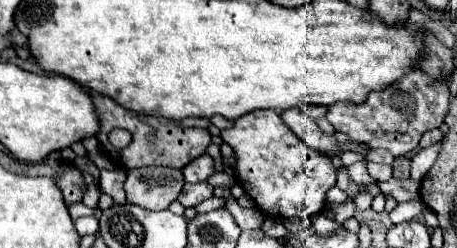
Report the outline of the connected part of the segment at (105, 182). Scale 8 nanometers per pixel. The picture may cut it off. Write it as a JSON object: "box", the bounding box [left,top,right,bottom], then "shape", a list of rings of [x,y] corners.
{"box":[101,169,125,203],"shape":[[[101,169],[101,191],[111,195],[115,203],[125,203],[125,191],[123,191],[123,183],[125,183],[125,173],[123,171],[109,171],[109,169]]]}

